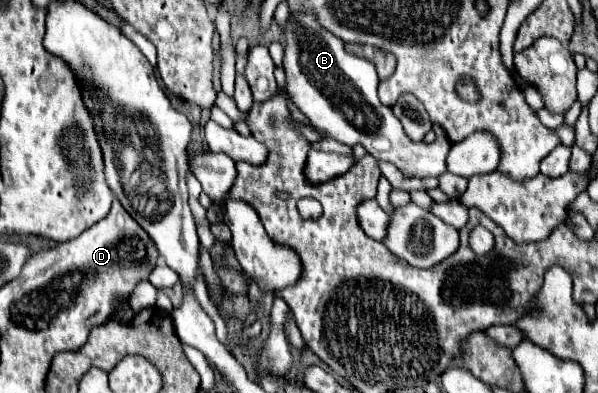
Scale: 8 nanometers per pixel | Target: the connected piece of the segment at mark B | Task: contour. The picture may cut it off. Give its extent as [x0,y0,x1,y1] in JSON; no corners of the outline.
[284,16,450,178]

